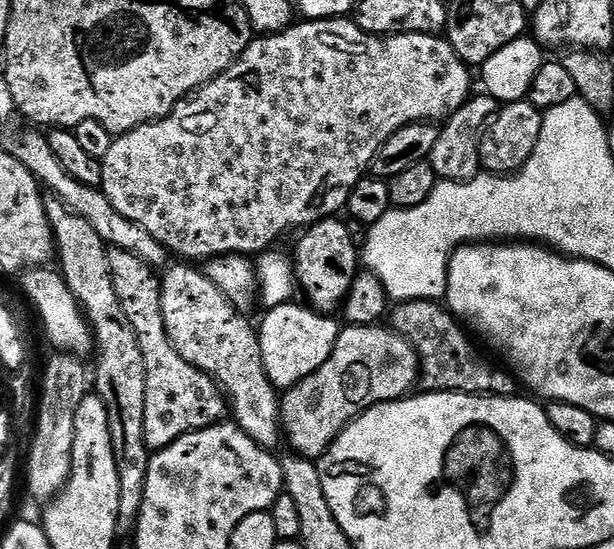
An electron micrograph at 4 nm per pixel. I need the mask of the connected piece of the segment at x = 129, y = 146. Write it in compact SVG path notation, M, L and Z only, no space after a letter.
M347 17L299 21L278 33L267 33L262 37L252 38L243 56L232 67L225 69L216 79L210 79L198 91L177 104L164 119L158 119L156 123L146 123L112 138L109 153L105 153L101 161L101 189L105 197L109 197L109 205L113 205L113 209L117 209L121 217L129 217L129 221L141 225L141 229L145 229L149 237L153 237L167 248L172 256L182 257L187 261L210 261L225 255L255 257L274 248L278 244L275 242L290 227L306 229L312 223L320 223L323 219L338 216L346 208L352 187L365 178L379 147L385 145L385 141L389 141L393 133L408 127L410 123L440 121L439 119L443 118L446 120L472 98L471 71L472 68L463 63L461 57L457 57L446 38L439 35L371 35L368 31L362 31Z

